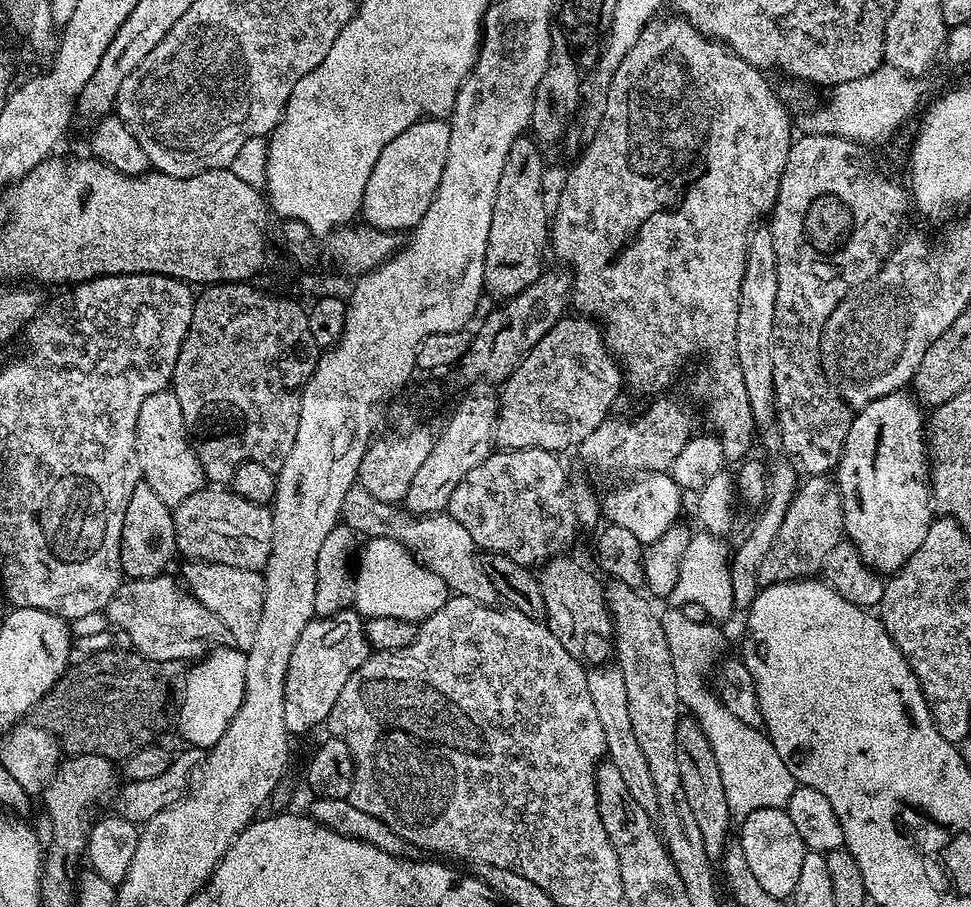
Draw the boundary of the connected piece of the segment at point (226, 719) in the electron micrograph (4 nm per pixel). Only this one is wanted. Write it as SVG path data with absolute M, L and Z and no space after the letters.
M235 646L220 647L216 650L216 656L212 656L212 660L206 656L197 659L196 665L193 666L196 672L192 672L190 683L188 683L188 704L184 704L184 736L188 736L188 745L193 749L207 750L213 748L218 742L218 738L222 738L226 726L230 726L234 714L238 714L246 690L246 674L244 671L247 661L247 655Z

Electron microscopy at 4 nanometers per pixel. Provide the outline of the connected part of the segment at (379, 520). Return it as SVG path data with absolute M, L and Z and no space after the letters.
M361 489L359 494L350 494L343 500L341 521L361 537L386 537L399 541L423 567L439 574L451 593L474 598L480 604L497 603L499 596L480 568L476 544L470 534L446 512L418 517L407 510L394 509L393 505L379 502Z

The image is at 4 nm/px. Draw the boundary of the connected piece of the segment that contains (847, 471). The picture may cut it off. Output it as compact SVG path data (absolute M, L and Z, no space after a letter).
M907 391L891 392L874 402L867 404L865 408L859 409L856 416L851 417L844 433L844 449L840 455L840 463L834 469L834 479L836 485L840 487L840 498L842 500L842 510L844 511L844 536L856 547L862 562L877 574L891 574L896 572L922 546L922 538L926 538L926 530L932 525L934 519L934 510L930 497L930 456L924 453L924 416L921 405L914 402L913 397Z

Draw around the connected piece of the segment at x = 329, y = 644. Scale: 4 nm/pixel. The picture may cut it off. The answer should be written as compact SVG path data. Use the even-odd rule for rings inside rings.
M341 610L333 616L314 618L298 634L284 679L284 724L289 733L308 732L315 724L327 721L334 702L338 702L338 694L342 694L342 686L369 658L370 645L364 626L359 612Z

